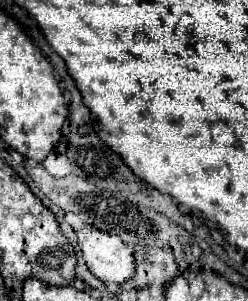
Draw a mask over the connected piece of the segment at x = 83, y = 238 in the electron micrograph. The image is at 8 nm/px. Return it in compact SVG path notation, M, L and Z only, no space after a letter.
M86 226L76 234L84 260L98 280L124 284L124 280L130 280L136 274L134 250L130 250L120 236L94 230L92 226Z

